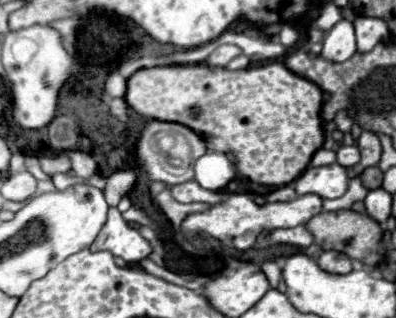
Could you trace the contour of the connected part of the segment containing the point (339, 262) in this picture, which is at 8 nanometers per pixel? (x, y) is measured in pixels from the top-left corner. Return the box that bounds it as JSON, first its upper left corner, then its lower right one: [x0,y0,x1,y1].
[317,250,353,274]

